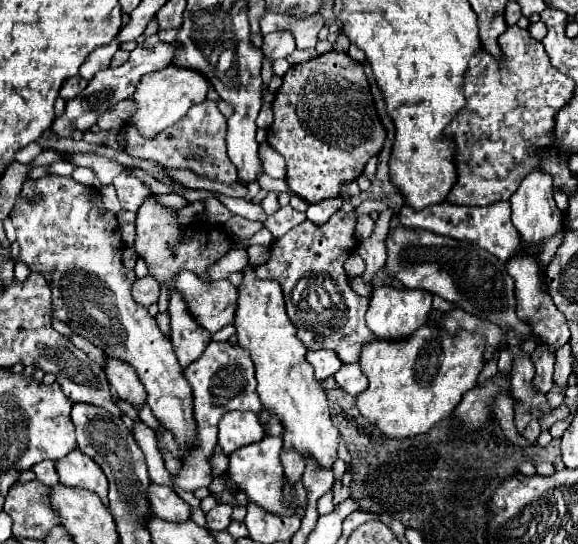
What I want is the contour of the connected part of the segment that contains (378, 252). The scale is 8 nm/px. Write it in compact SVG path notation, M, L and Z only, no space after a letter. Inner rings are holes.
M385 209L379 213L379 219L375 223L375 231L369 239L361 241L361 245L357 247L357 253L363 257L365 261L365 271L361 275L365 285L373 283L375 273L381 269L381 263L385 263L385 235L389 233L389 219L391 219L393 211Z

